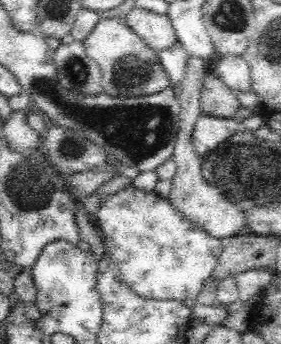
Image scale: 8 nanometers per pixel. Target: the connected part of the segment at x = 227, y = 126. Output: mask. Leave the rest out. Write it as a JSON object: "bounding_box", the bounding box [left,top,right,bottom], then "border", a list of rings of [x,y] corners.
{"bounding_box":[192,114,242,158],"border":[[[200,114],[194,124],[192,142],[196,146],[196,154],[202,158],[204,154],[210,154],[214,148],[218,148],[222,142],[226,142],[230,136],[242,134],[242,122],[240,118],[220,118],[220,116],[206,116]]]}

